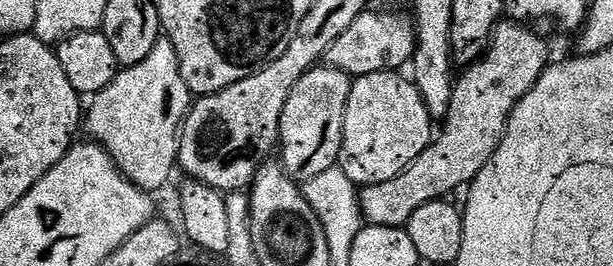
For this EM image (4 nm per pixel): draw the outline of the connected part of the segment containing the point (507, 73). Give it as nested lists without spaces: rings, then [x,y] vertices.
[[[504,23],[492,34],[492,41],[488,44],[488,51],[481,60],[467,66],[464,73],[455,78],[452,98],[450,99],[450,111],[443,119],[444,130],[435,134],[434,140],[425,153],[418,158],[413,165],[409,165],[394,179],[386,179],[386,183],[374,183],[365,185],[359,190],[360,212],[363,220],[369,225],[385,225],[386,227],[407,226],[411,216],[416,215],[418,207],[425,207],[431,201],[447,198],[455,189],[463,190],[471,186],[473,179],[490,163],[494,151],[504,138],[504,132],[508,126],[510,115],[514,107],[538,83],[538,79],[544,74],[550,64],[548,58],[548,45],[535,33],[535,28],[524,23]]]

